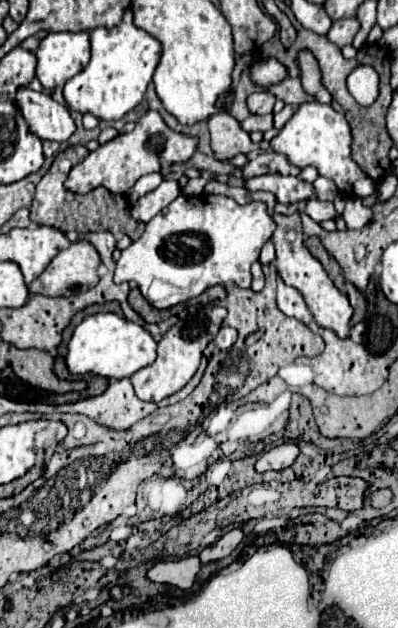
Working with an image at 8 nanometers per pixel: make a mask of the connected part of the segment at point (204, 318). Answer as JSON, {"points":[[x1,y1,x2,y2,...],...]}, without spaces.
{"points":[[209,304,205,308,199,308,193,316,189,316,189,320,185,318,185,322,177,322,175,326,171,326,169,332,163,334,163,338,157,344,157,360,131,376,131,384,135,388,135,394,141,400,161,402,163,398,179,392,191,380,191,376,197,372,203,350,219,332,225,316,227,316,227,308]]}

